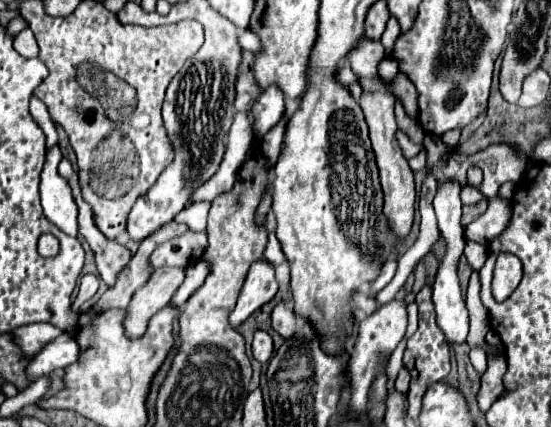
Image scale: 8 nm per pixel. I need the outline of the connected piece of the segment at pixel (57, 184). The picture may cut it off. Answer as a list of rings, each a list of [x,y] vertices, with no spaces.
[[[54,145],[46,153],[46,163],[40,173],[40,197],[44,215],[66,235],[78,235],[78,207],[72,201],[72,193],[68,183],[56,173],[58,163],[62,161],[60,147]]]

